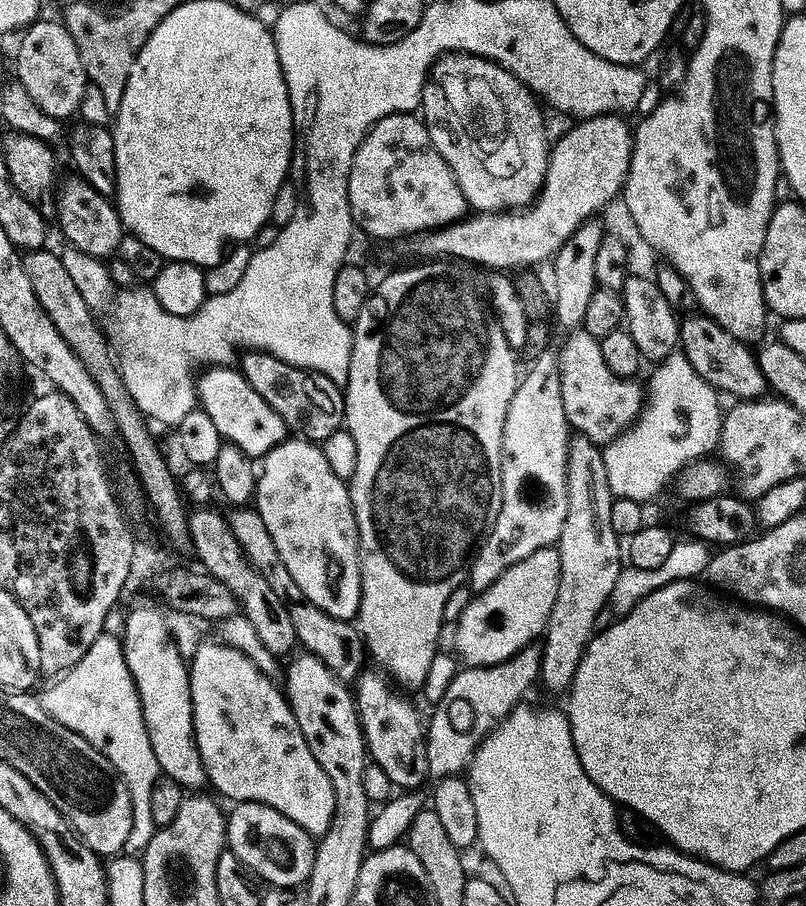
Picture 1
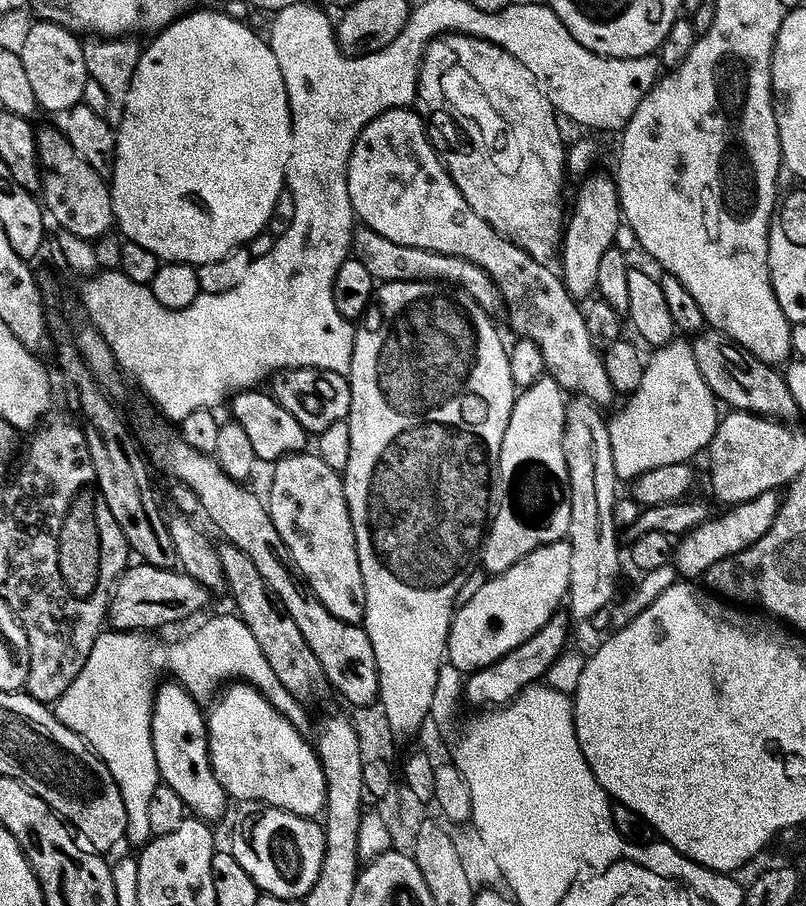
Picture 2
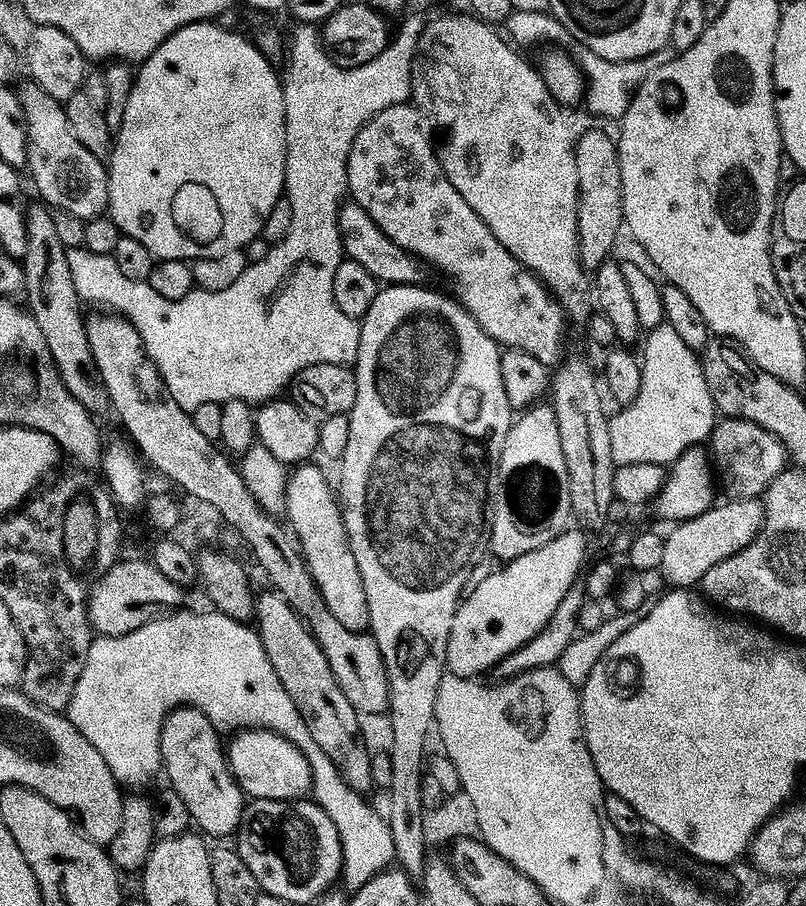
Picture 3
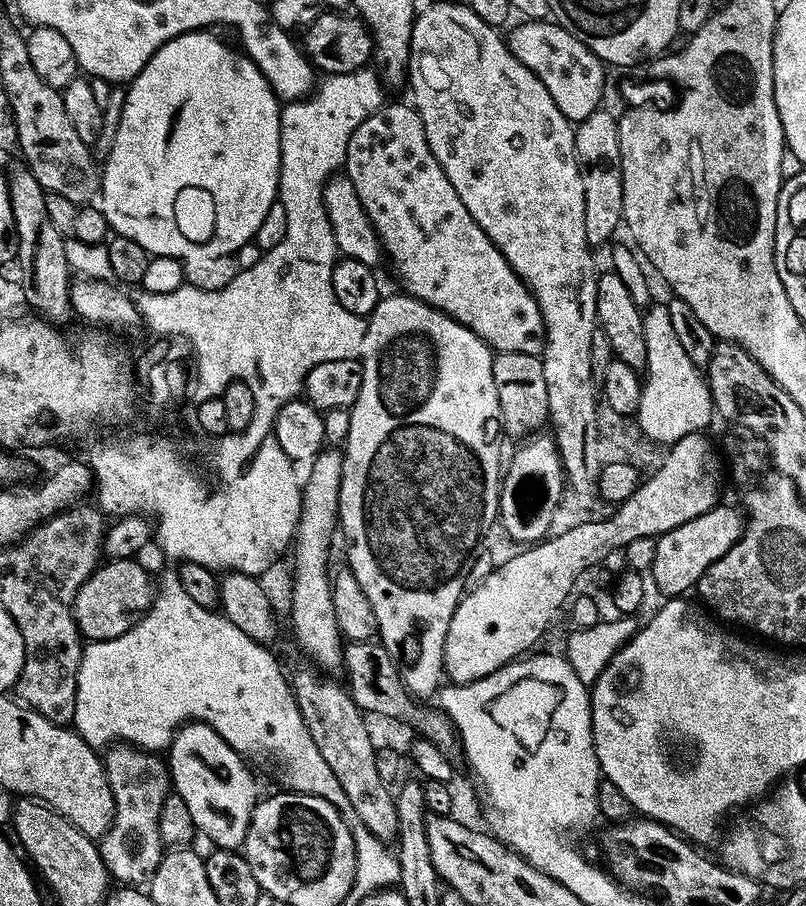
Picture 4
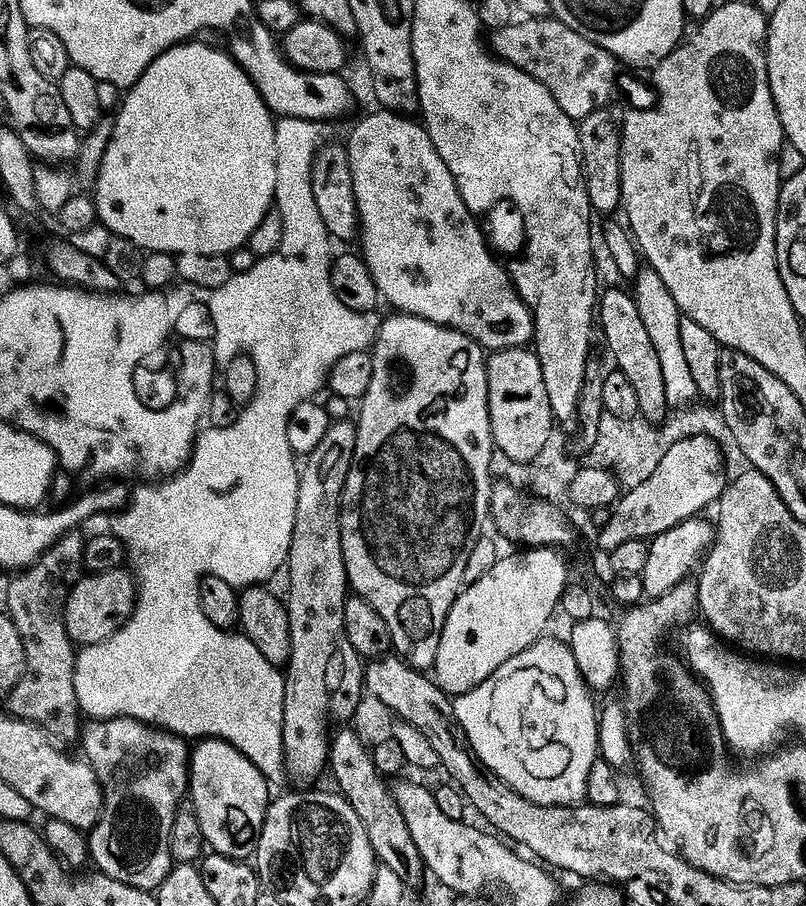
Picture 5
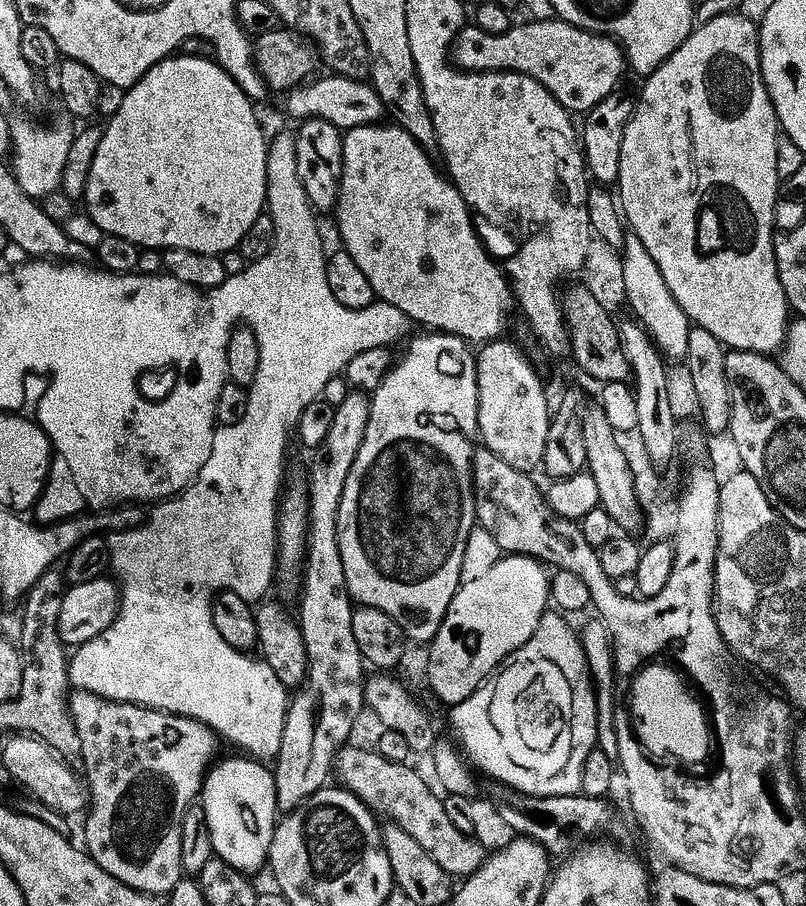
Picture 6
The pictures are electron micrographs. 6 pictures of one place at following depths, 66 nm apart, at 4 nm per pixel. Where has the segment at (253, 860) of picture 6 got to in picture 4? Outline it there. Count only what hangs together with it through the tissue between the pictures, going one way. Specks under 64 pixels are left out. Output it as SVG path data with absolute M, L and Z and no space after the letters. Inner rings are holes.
M190 723L184 725L176 733L175 740L171 741L170 753L170 780L174 785L175 795L186 802L186 810L190 810L190 815L196 823L197 833L208 840L216 843L215 847L220 850L240 850L243 849L252 815L258 803L256 796L256 780L252 777L252 772L247 768L245 757L234 751L224 739L211 728L209 724Z

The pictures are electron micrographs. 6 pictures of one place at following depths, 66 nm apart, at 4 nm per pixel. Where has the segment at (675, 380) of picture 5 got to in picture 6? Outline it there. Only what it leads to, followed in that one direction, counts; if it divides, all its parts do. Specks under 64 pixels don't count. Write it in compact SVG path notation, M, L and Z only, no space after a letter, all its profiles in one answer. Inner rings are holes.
M634 234L629 235L622 251L625 268L626 304L636 311L635 317L647 329L656 346L665 357L687 357L690 346L690 334L694 327L687 314L678 306L674 294L670 294L670 286L666 286L666 278L662 278L662 270L658 270L658 262L650 258L650 250Z

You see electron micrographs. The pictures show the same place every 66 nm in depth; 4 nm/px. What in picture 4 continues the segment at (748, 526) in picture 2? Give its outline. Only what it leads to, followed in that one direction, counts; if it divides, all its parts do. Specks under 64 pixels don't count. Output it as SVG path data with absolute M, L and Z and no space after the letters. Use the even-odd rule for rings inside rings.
M722 504L713 511L708 511L701 518L696 518L679 527L678 530L659 537L656 543L654 566L650 573L653 587L655 584L659 592L668 600L687 595L688 590L693 591L699 585L706 570L714 562L725 557L739 542L744 535L745 527L746 522L741 511L739 514L738 511Z

